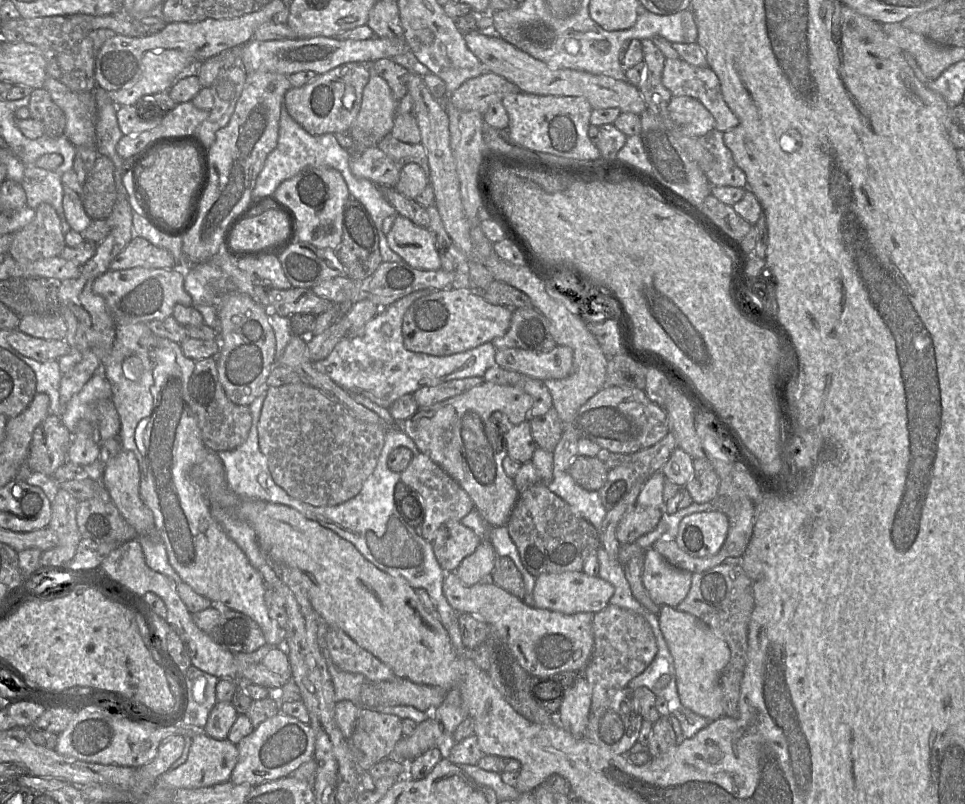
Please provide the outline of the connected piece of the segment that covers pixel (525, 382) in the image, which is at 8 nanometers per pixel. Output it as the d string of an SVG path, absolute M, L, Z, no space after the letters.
M508 371L508 384L522 389L533 398L534 404L530 411L530 418L543 416L553 408L553 398L544 381Z

